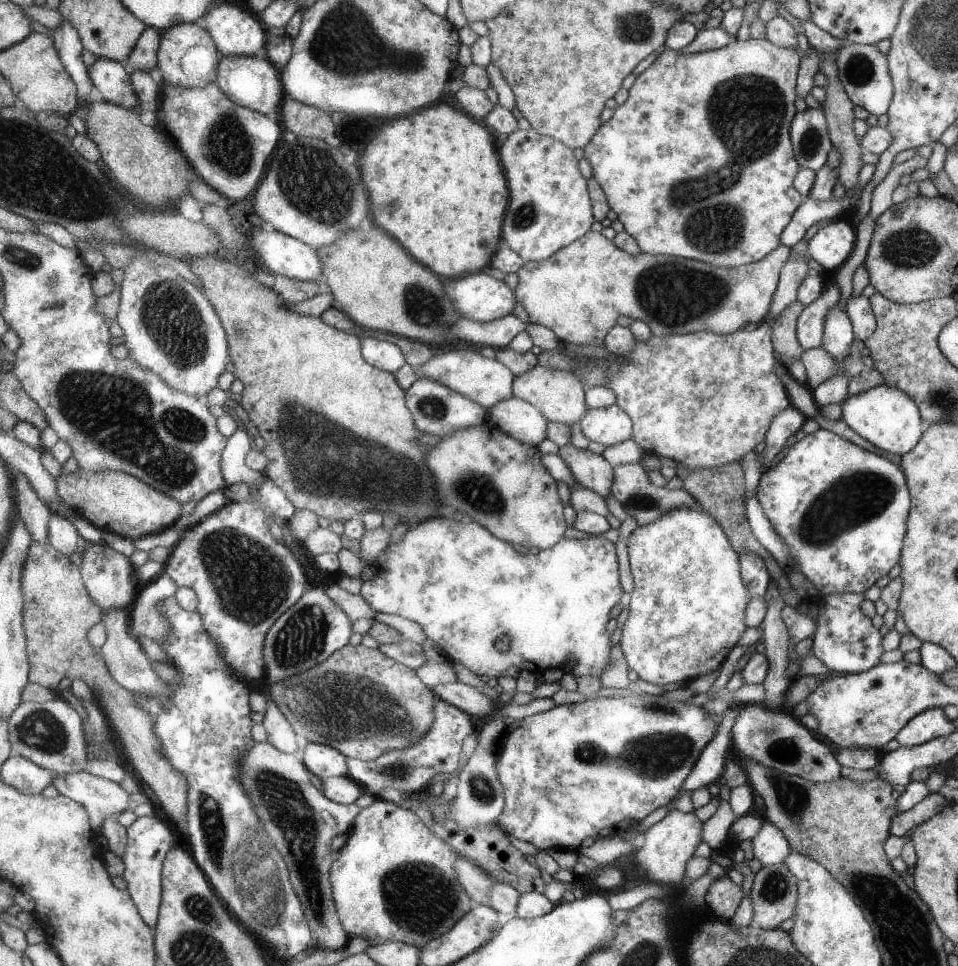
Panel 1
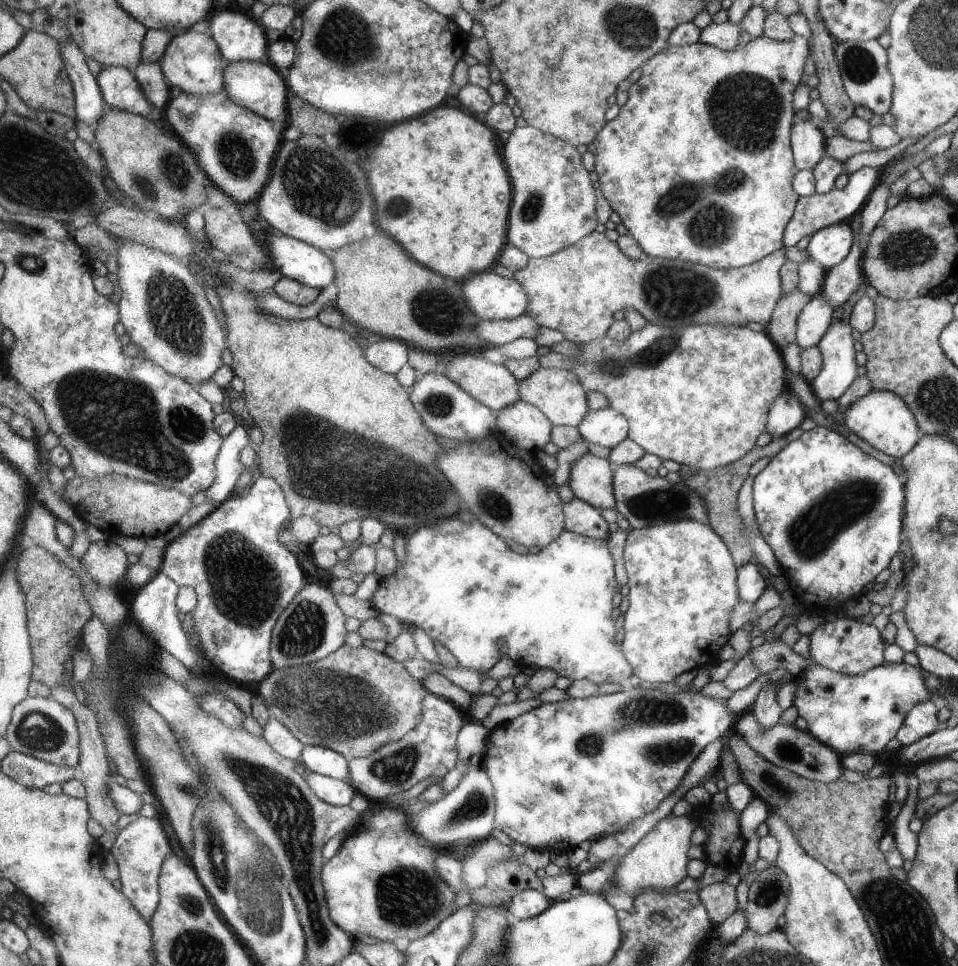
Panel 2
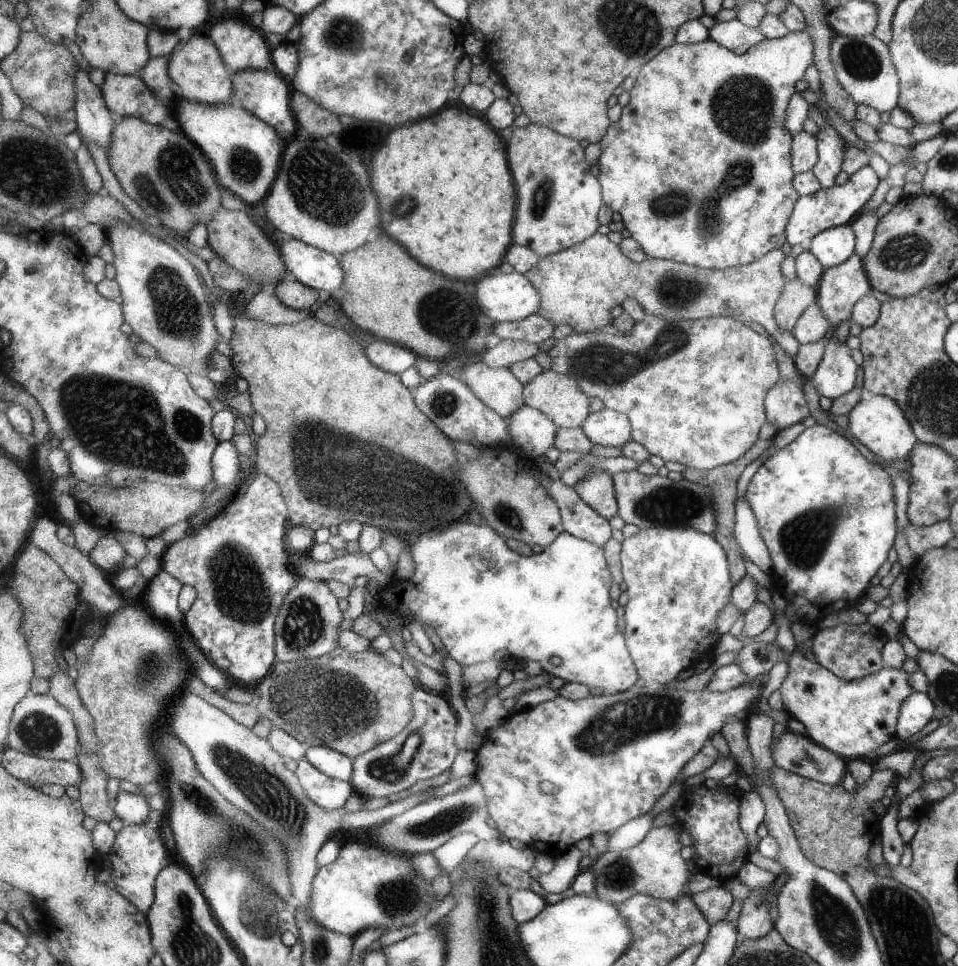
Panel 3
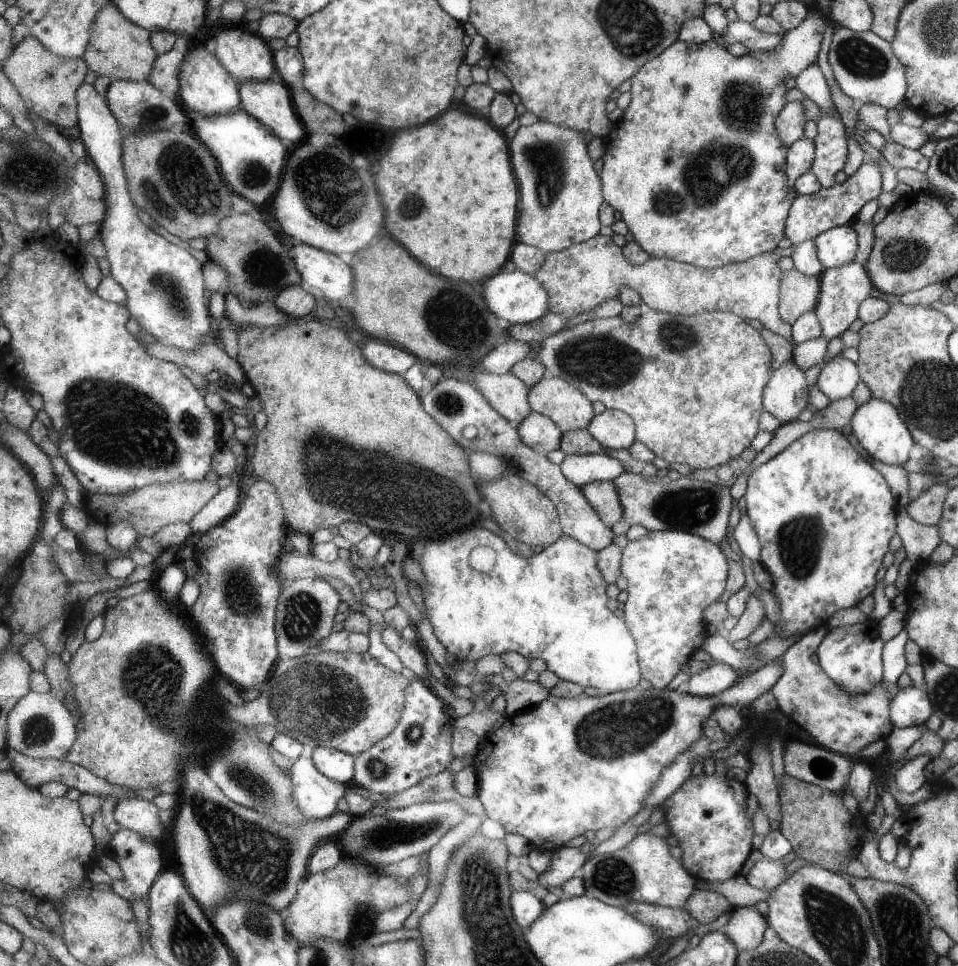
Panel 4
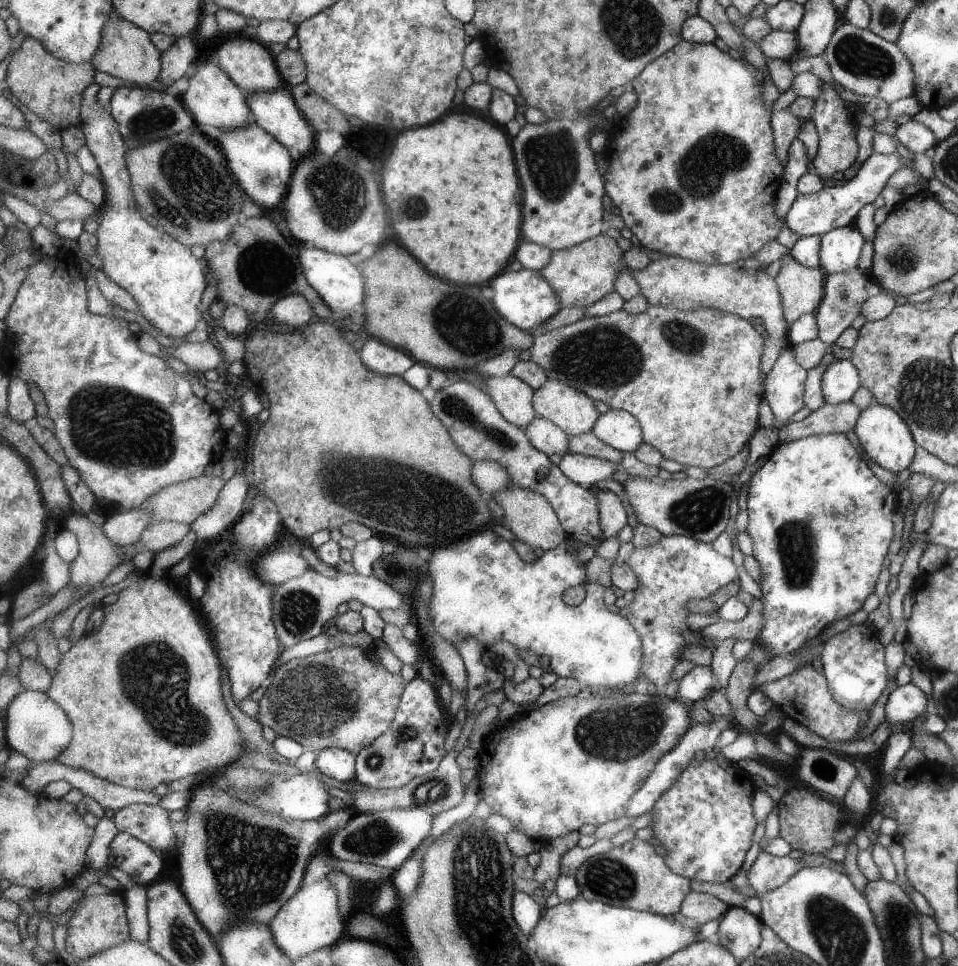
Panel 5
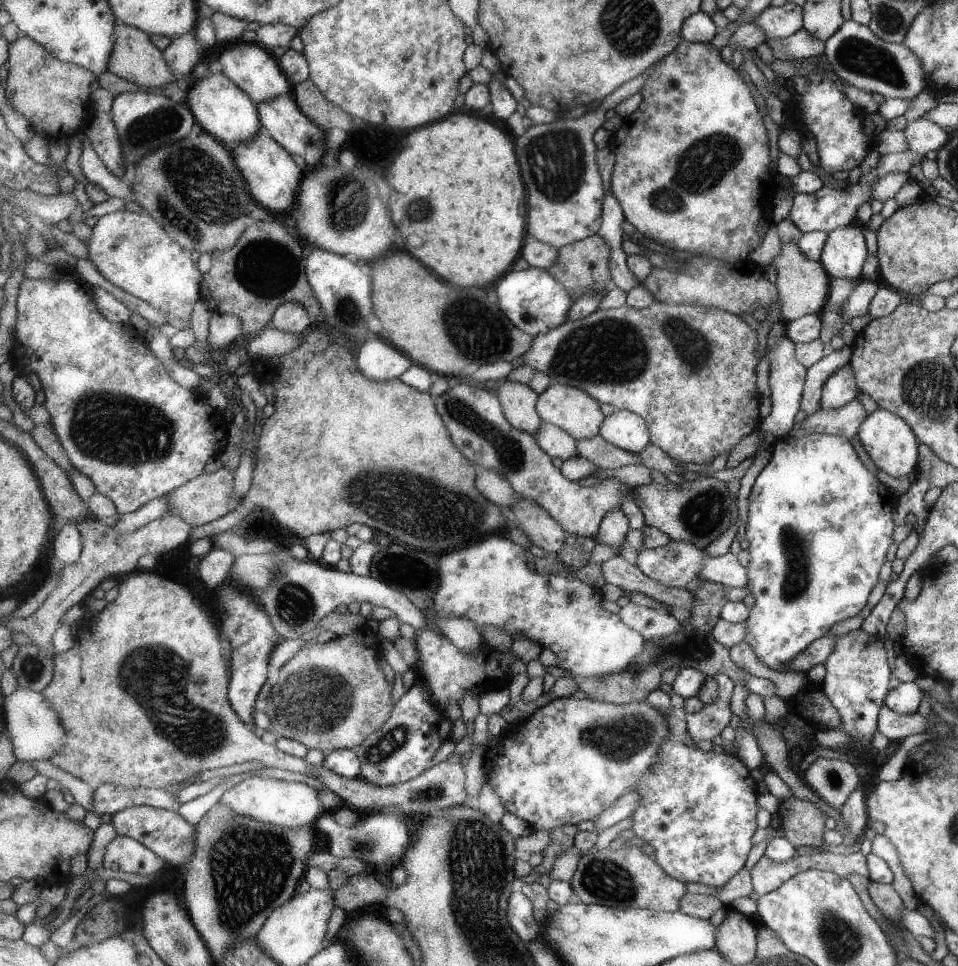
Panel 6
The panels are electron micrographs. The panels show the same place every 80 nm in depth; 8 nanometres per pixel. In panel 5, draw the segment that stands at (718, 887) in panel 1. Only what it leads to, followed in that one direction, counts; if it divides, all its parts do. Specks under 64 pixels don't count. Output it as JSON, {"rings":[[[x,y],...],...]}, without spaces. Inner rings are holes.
{"rings":[[[691,891],[684,900],[679,914],[687,921],[696,921],[699,925],[707,924],[710,920],[721,919],[728,910],[728,906],[716,896],[699,891]]]}

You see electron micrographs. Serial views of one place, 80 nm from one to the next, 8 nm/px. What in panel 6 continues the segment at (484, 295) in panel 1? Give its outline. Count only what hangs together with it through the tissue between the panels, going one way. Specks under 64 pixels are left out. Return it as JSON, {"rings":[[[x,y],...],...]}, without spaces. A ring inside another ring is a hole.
{"rings":[[[529,266],[522,271],[505,274],[496,288],[499,305],[517,328],[531,336],[539,336],[557,328],[568,320],[569,310],[574,303],[572,293],[558,281],[548,269]]]}

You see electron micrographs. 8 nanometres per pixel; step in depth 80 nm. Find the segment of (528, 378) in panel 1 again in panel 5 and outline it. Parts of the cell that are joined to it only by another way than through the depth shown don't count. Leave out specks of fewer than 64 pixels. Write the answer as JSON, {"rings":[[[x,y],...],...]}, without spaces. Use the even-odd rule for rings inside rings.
{"rings":[[[553,379],[535,391],[534,407],[539,417],[552,420],[571,437],[593,431],[602,415],[585,392]]]}

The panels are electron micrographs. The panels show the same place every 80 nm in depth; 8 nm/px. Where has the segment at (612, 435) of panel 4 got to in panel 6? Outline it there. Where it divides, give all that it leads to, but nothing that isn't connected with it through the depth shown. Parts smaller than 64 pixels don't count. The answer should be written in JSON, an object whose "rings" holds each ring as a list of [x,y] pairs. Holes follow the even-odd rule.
{"rings":[[[616,409],[605,417],[600,435],[611,444],[632,453],[641,453],[652,442],[647,421],[627,409]]]}

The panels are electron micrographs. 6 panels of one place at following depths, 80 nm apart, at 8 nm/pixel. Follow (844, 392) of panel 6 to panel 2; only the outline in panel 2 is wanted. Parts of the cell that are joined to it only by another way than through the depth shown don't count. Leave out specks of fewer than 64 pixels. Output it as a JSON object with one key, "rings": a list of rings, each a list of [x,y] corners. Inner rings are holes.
{"rings":[[[833,320],[816,344],[822,356],[822,367],[808,385],[817,401],[836,401],[856,378],[851,329],[848,322]]]}

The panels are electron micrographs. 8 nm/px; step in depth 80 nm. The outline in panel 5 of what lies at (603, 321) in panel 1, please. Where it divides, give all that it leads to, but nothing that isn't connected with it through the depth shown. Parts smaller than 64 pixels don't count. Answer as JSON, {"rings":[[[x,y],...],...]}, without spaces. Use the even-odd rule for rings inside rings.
{"rings":[[[601,233],[599,236],[583,241],[581,244],[576,244],[568,249],[554,251],[551,262],[542,268],[541,272],[549,284],[556,290],[557,296],[561,301],[562,308],[565,310],[569,307],[584,307],[593,306],[595,302],[599,302],[601,298],[605,298],[607,294],[616,290],[616,282],[621,274],[624,266],[624,250],[619,248],[617,240]],[[666,257],[651,261],[640,271],[631,272],[651,305],[678,308],[684,311],[696,311],[705,307],[708,309],[719,309],[723,312],[732,312],[734,315],[741,316],[745,320],[761,318],[762,324],[767,331],[765,354],[761,358],[761,370],[767,374],[771,370],[773,363],[778,359],[778,354],[783,346],[781,338],[786,339],[785,336],[789,324],[784,319],[776,280],[767,274],[766,268],[767,266],[756,260],[755,257],[739,259],[735,263],[726,265],[710,265],[709,263],[690,261],[681,257]]]}

